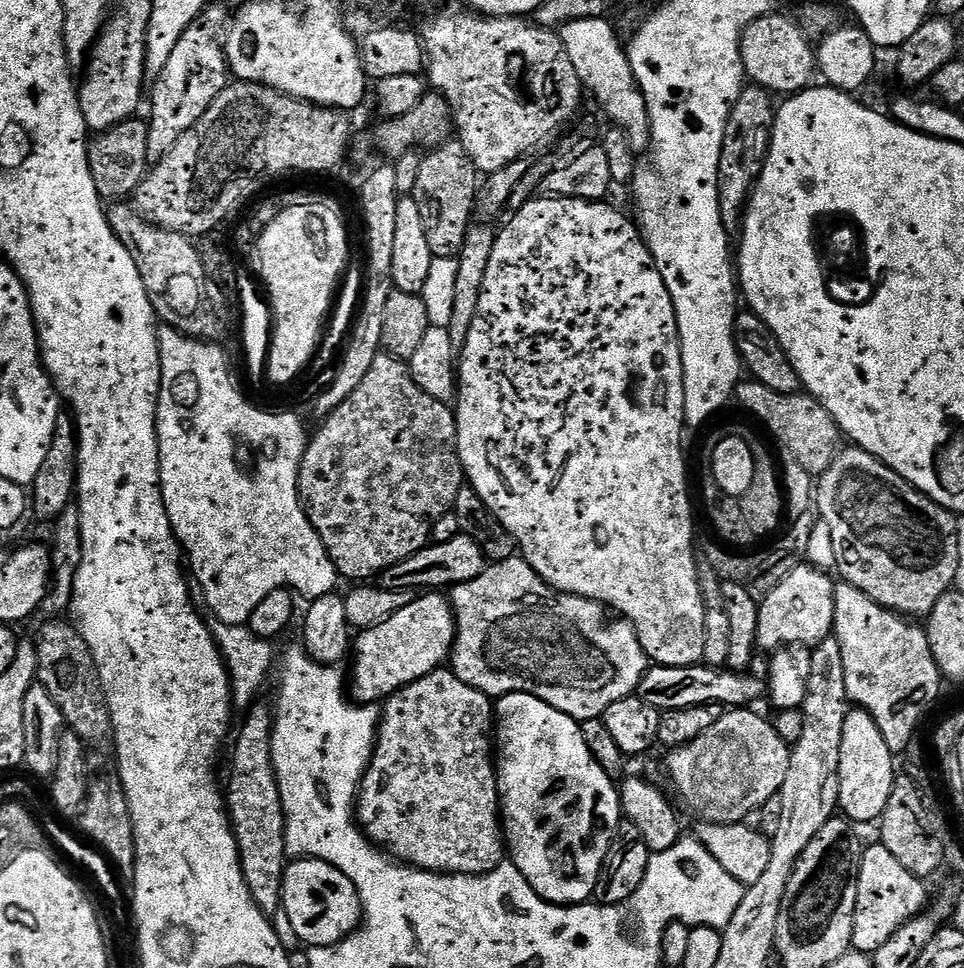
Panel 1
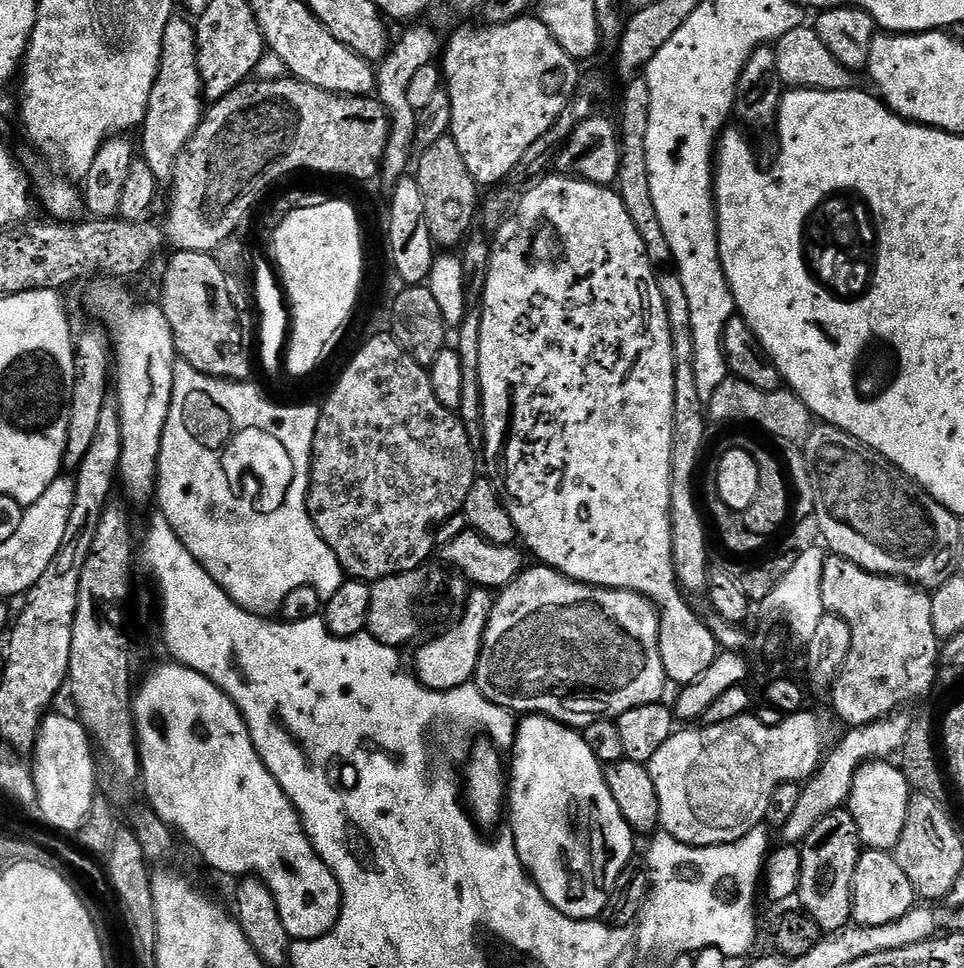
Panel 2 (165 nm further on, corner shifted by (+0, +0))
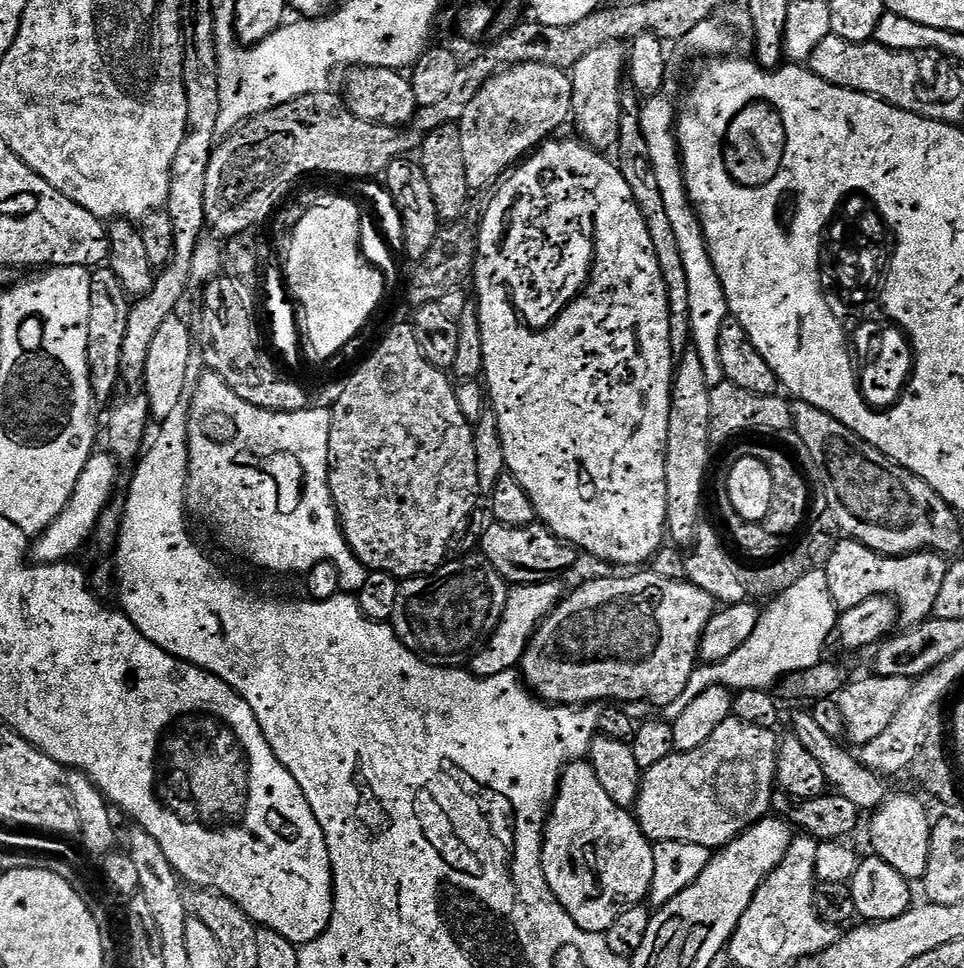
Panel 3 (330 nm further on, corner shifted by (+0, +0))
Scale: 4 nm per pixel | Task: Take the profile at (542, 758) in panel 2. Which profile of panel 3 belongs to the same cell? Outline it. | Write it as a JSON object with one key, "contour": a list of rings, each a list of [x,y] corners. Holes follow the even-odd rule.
{"contour":[[[573,760],[561,772],[556,798],[544,825],[540,861],[544,867],[548,891],[554,893],[578,927],[587,932],[607,933],[621,913],[649,899],[651,878],[654,877],[653,845],[653,841],[640,829],[635,815],[619,808],[610,799],[610,794],[602,790],[602,782],[598,782],[598,774],[594,774],[591,764],[584,760]]]}

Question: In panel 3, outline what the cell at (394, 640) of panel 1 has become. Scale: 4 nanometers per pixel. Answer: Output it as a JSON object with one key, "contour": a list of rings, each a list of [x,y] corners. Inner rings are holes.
{"contour":[[[555,579],[547,580],[541,584],[518,584],[509,591],[506,606],[502,610],[499,620],[491,629],[490,637],[492,636],[492,641],[488,645],[485,643],[471,657],[471,659],[473,658],[472,665],[470,665],[472,675],[493,676],[494,674],[513,671],[519,665],[521,658],[524,656],[524,651],[528,648],[528,641],[536,633],[536,627],[560,603],[562,599],[560,583],[559,579]]]}

